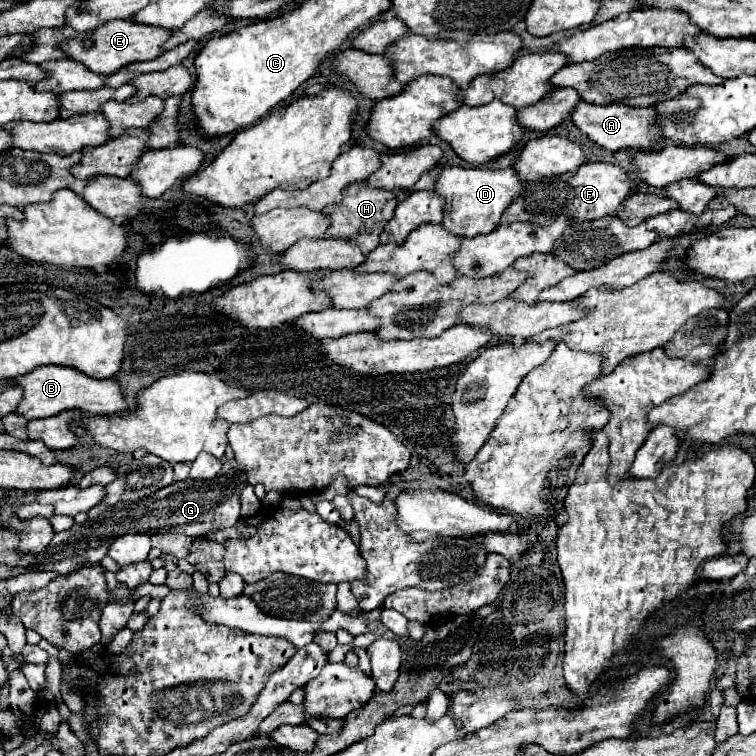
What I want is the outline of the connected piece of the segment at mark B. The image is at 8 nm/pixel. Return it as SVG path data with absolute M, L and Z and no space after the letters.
M44 365L44 367L36 367L34 371L30 371L26 375L16 377L14 381L24 391L22 403L18 405L18 409L14 413L26 417L28 421L52 417L52 415L58 415L68 409L90 411L92 415L114 415L114 413L120 413L126 409L126 401L120 393L120 385L114 379L92 379L70 367Z

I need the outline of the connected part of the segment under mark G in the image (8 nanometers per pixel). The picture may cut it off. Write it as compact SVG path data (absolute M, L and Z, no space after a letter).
M234 459L224 461L220 473L214 479L184 479L174 481L168 487L158 489L154 495L138 499L134 503L116 503L114 507L98 505L88 513L88 519L78 525L74 523L68 531L58 533L58 543L50 545L52 555L56 555L56 565L50 563L50 571L58 575L74 573L84 563L100 563L114 543L116 537L126 533L182 533L188 537L200 537L216 529L232 527L240 519L240 493L246 487L246 471Z

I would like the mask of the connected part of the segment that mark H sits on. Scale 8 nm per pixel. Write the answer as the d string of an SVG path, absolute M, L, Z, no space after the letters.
M354 183L342 191L342 197L344 197L342 203L327 206L322 210L322 213L330 215L330 219L332 219L330 227L326 229L326 233L322 237L354 239L354 243L358 243L358 247L362 247L364 253L370 253L372 249L376 249L380 245L380 233L382 233L384 225L392 219L396 205L404 199L404 191L402 189L394 189L394 191L370 189L370 187L366 187L366 183Z

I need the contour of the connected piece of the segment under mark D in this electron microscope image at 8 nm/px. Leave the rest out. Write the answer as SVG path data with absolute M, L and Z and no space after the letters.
M446 167L438 179L434 191L444 197L442 225L460 237L476 237L480 233L494 231L504 209L522 191L522 181L514 169L484 169L484 167Z

